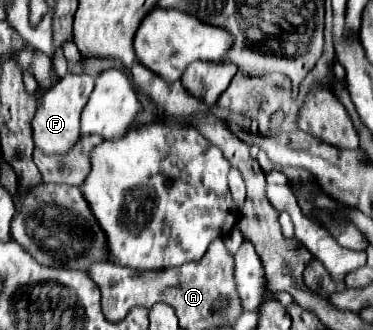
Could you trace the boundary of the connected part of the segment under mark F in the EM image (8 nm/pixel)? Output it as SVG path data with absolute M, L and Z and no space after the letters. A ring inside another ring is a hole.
M67 73L65 77L59 79L57 85L53 85L51 89L47 89L43 93L43 99L31 121L33 141L35 141L37 149L41 149L47 155L55 155L55 153L67 153L67 149L71 149L71 145L75 145L75 141L81 137L79 117L81 117L83 105L87 103L87 97L91 95L93 87L95 87L95 79L91 75Z

